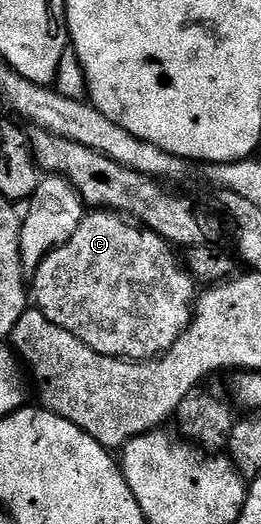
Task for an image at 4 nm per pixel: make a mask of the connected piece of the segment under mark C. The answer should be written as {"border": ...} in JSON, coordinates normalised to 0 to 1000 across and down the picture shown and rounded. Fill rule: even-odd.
{"border":[[[345,401],[318,414],[307,435],[291,435],[291,443],[276,443],[264,458],[245,468],[218,469],[146,506],[142,515],[126,517],[126,582],[172,607],[199,611],[199,618],[245,626],[245,634],[276,634],[276,641],[291,641],[291,649],[307,649],[326,660],[352,664],[352,672],[383,672],[398,679],[429,679],[433,683],[479,683],[506,691],[556,691],[563,683],[602,683],[605,677],[651,668],[659,656],[674,656],[674,649],[690,649],[690,641],[728,624],[728,609],[743,605],[751,540],[743,529],[713,513],[701,494],[686,487],[678,492],[667,485],[678,485],[670,471],[655,469],[648,462],[632,462],[598,443],[563,439],[510,422],[487,420],[464,408],[441,408],[418,401]]]}

